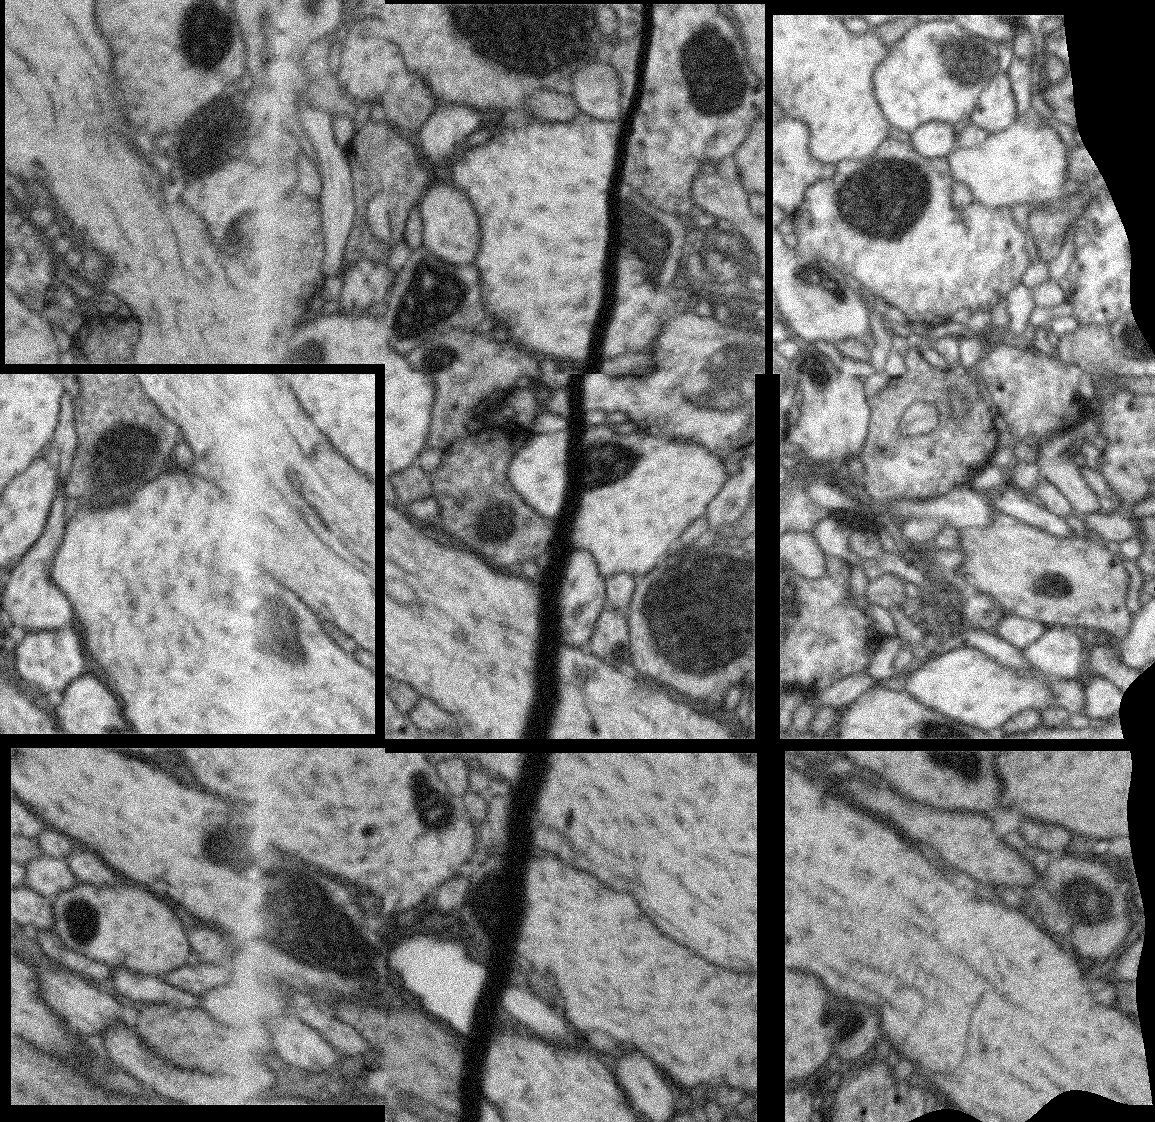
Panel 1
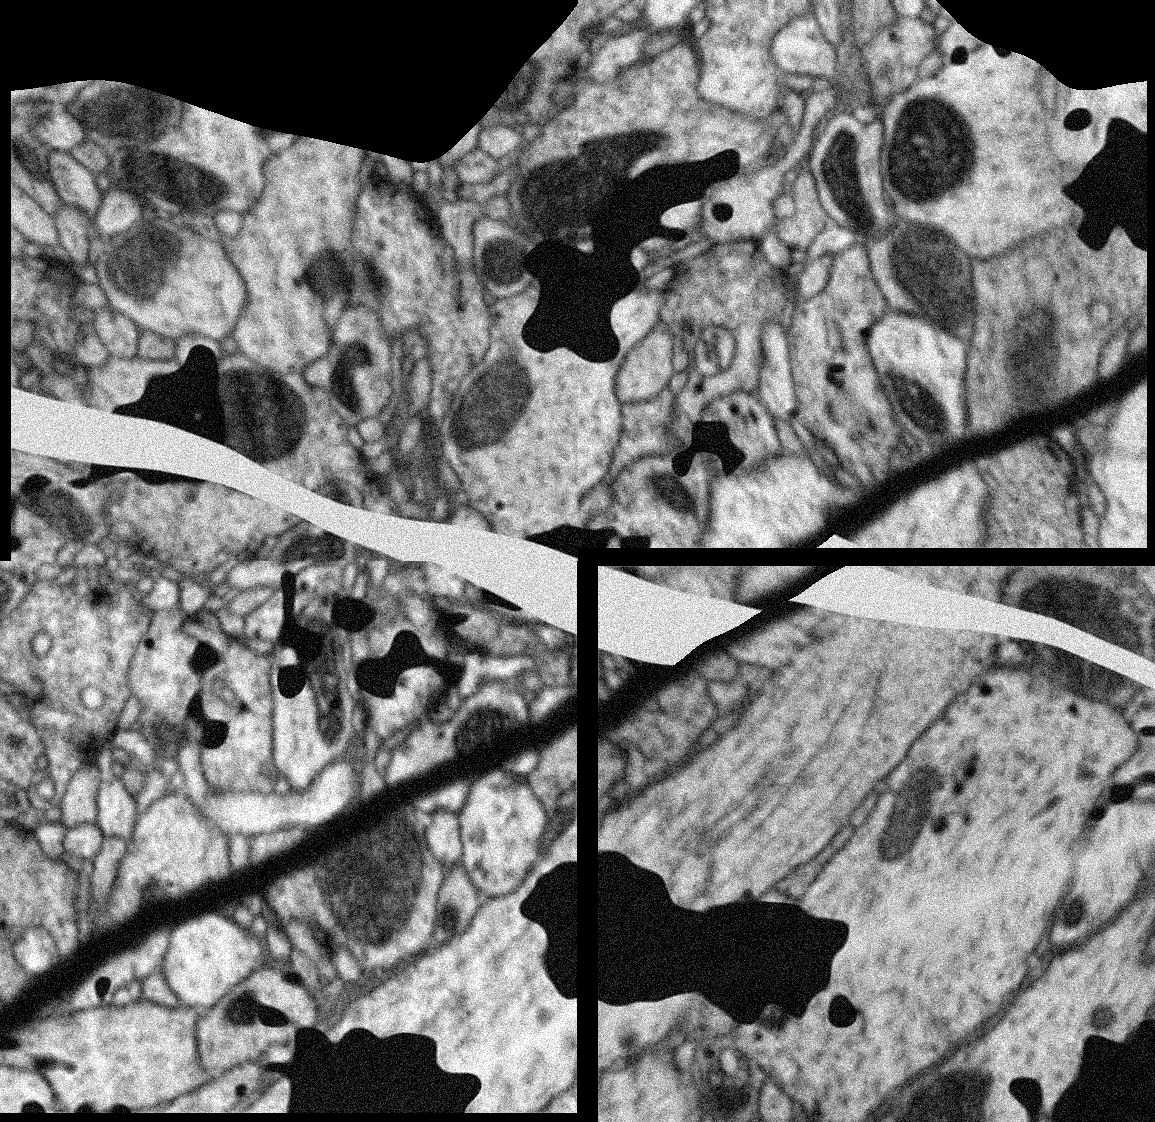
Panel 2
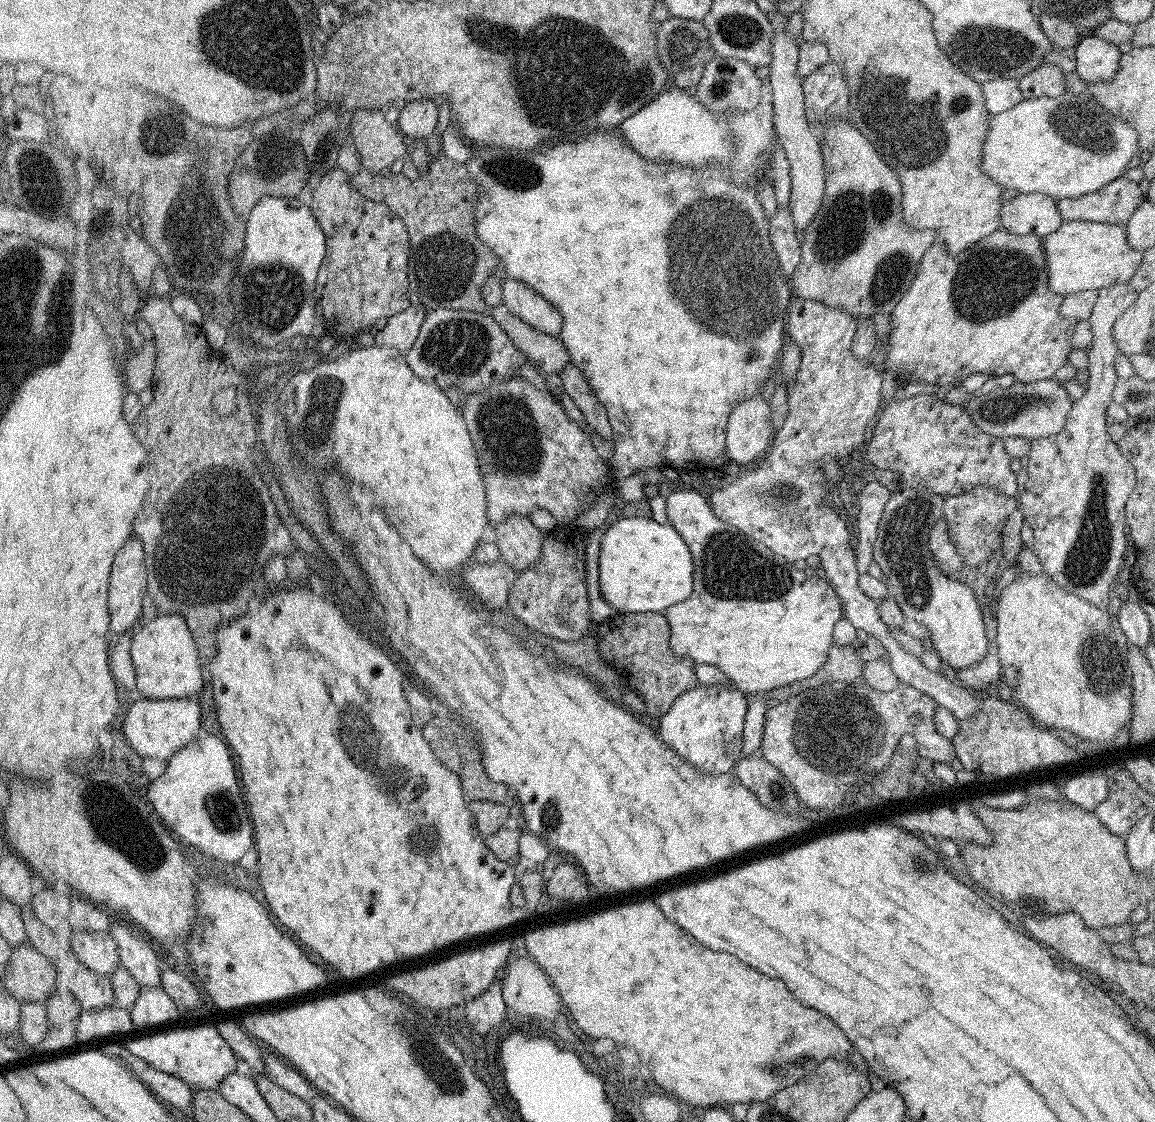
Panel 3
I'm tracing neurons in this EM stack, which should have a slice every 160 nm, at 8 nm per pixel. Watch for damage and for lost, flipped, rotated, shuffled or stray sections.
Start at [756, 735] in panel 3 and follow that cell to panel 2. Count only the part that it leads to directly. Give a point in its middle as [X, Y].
[444, 839]

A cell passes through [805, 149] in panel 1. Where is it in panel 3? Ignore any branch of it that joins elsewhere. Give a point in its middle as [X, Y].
[852, 250]

